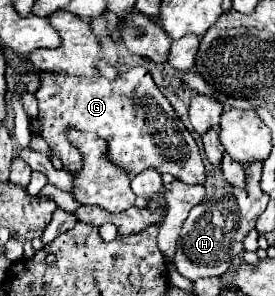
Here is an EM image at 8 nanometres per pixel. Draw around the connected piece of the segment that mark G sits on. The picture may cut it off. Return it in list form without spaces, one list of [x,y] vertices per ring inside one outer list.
[[[131,68],[125,74],[119,74],[113,82],[101,74],[88,79],[88,82],[85,79],[41,72],[41,86],[35,94],[39,100],[41,136],[61,158],[67,170],[73,172],[83,166],[81,152],[67,138],[67,130],[77,128],[103,134],[109,142],[109,158],[129,174],[139,174],[147,166],[153,166],[161,174],[169,172],[185,184],[205,184],[205,166],[199,156],[199,148],[167,98],[155,86],[147,68]]]

